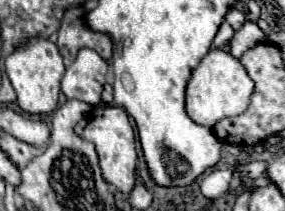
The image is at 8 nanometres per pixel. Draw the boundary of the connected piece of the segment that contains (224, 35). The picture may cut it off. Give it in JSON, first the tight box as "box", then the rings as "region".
{"box":[213,22,235,48],"region":[[[223,22],[221,28],[219,28],[219,32],[217,32],[217,36],[215,36],[215,40],[213,40],[213,44],[215,44],[217,48],[225,48],[225,46],[229,46],[233,34],[235,34],[235,30],[233,30],[227,22]]]}

